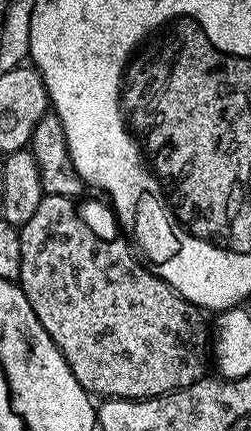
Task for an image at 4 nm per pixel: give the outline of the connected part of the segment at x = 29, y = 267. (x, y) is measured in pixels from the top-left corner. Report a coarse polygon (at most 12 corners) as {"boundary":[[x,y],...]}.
{"boundary":[[49,195],[19,285],[90,396],[206,377],[211,326]]}

